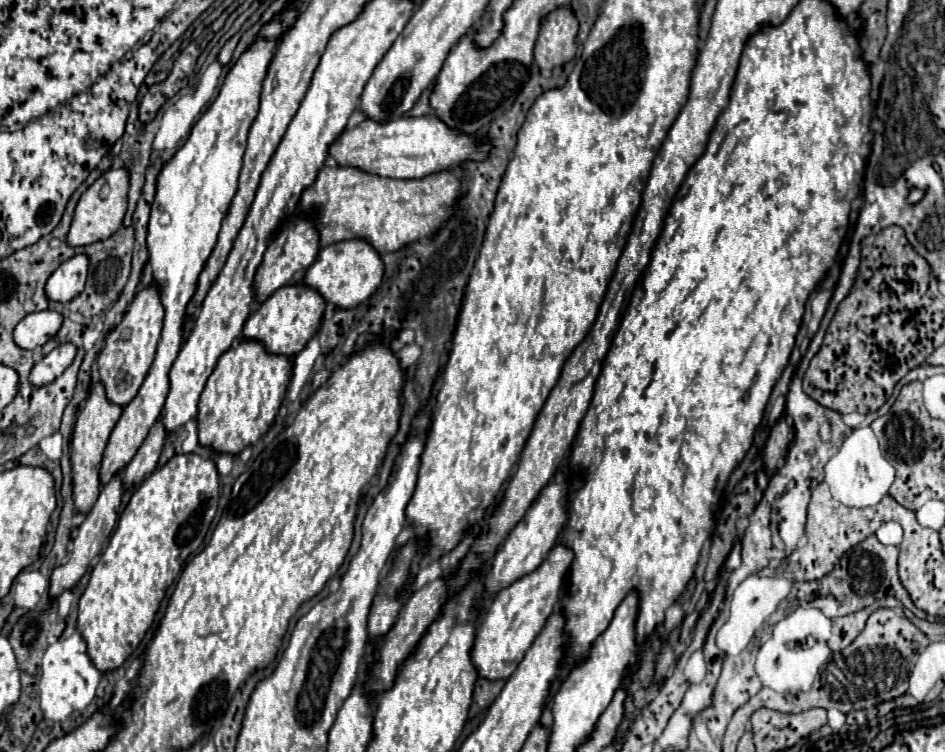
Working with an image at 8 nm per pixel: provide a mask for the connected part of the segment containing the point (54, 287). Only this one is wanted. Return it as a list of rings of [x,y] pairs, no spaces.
[[[77,254],[67,262],[63,262],[47,280],[47,286],[45,286],[47,298],[55,302],[73,300],[77,294],[83,292],[87,268],[89,268],[89,258],[85,254]]]

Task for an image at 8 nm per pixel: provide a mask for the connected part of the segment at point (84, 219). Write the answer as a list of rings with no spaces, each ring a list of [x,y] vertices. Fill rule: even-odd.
[[[125,166],[111,168],[105,174],[101,174],[77,202],[73,224],[67,234],[69,246],[85,246],[99,240],[107,240],[121,226],[121,220],[127,210],[127,192],[129,192],[129,170]]]

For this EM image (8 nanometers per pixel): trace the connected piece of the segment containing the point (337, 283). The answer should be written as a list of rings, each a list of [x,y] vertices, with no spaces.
[[[345,240],[321,248],[319,258],[315,260],[315,264],[309,266],[301,284],[319,292],[325,298],[325,302],[333,304],[335,308],[351,310],[361,302],[365,302],[377,290],[381,278],[383,278],[383,262],[379,254],[373,250],[373,246],[369,246],[365,240]]]

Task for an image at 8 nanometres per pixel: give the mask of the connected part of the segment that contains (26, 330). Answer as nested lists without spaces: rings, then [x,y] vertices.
[[[57,310],[27,314],[15,328],[15,342],[25,350],[37,350],[59,332],[61,324],[63,316]]]

